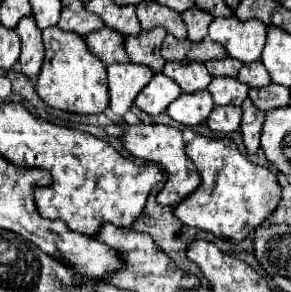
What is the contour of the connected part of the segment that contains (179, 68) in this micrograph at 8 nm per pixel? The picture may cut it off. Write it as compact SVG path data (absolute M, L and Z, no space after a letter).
M165 63L163 73L179 83L183 93L193 93L199 89L207 89L211 83L211 75L203 63Z

